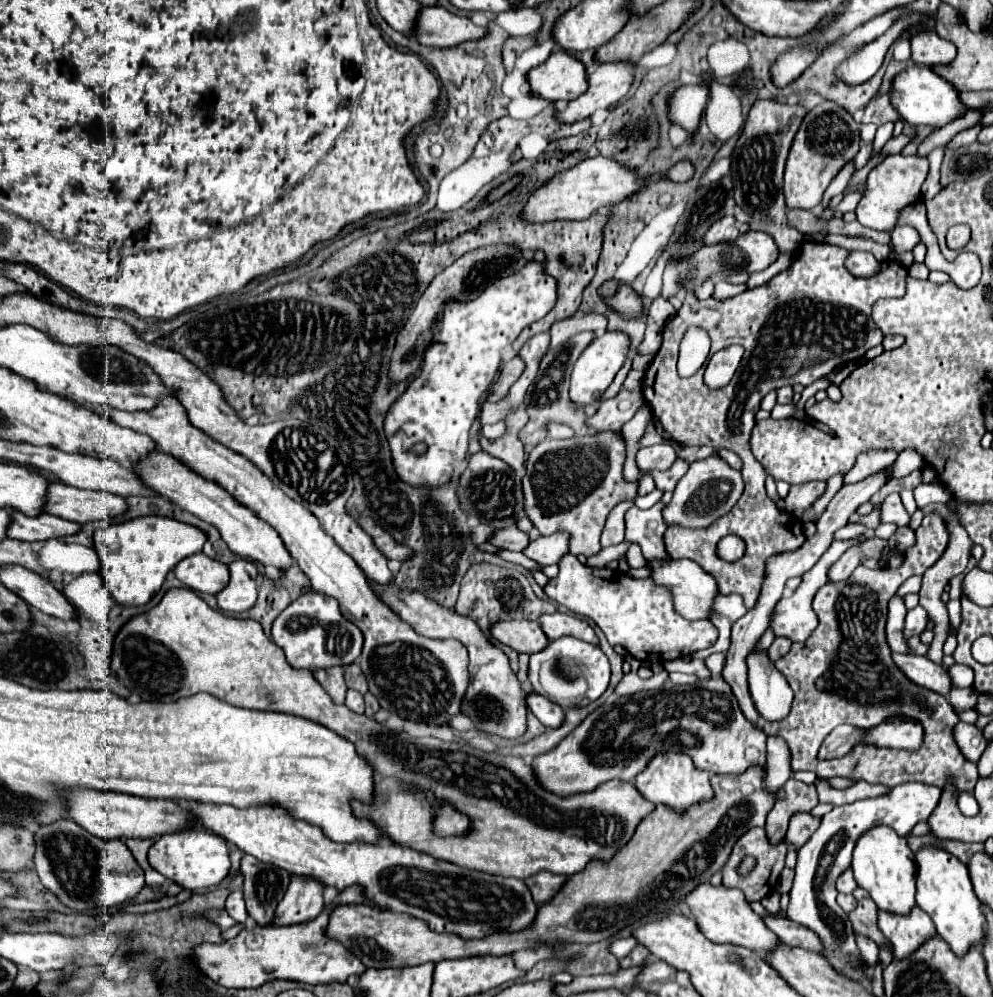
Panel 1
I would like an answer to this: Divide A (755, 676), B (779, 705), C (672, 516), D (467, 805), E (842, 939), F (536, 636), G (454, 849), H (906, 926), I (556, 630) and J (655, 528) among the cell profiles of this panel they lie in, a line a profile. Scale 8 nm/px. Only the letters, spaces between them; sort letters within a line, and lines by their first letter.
A B
C
D G
E
F
H
I
J

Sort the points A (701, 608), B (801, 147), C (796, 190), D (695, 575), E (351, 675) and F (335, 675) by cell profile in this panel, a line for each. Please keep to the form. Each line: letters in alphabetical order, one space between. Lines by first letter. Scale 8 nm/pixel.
A D
B C
E
F

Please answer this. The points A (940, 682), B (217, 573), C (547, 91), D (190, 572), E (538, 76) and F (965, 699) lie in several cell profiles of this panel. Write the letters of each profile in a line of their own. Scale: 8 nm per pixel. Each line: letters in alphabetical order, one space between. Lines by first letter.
A
B D
C E
F

